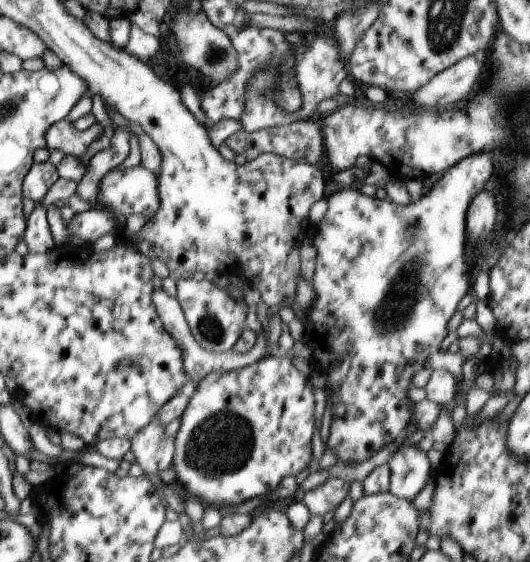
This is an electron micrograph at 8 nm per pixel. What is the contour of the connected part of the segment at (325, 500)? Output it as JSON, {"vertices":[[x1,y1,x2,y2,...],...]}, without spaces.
{"vertices":[[330,478,316,489,300,493,301,501,311,510,311,514,324,516,330,510,336,510,348,496,350,484,342,478]]}

